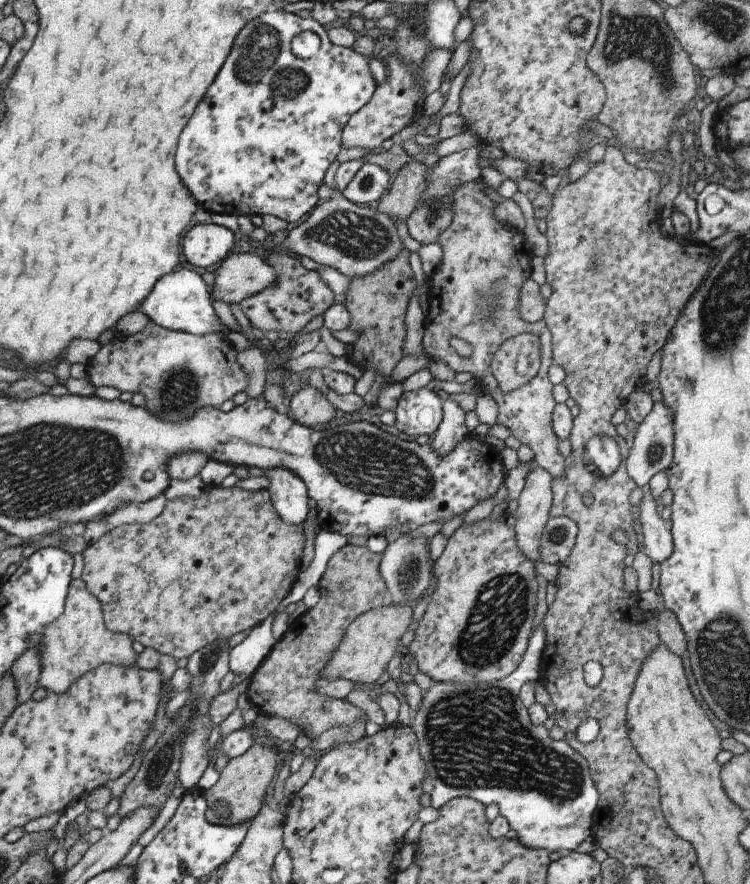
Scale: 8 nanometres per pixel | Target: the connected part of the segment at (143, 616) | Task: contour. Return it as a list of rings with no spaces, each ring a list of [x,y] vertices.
[[[206,487],[207,491],[200,498],[178,498],[167,500],[164,510],[148,524],[126,524],[106,532],[98,542],[89,544],[81,553],[84,557],[84,572],[81,580],[89,592],[100,602],[103,611],[103,622],[111,632],[126,634],[133,641],[142,643],[145,648],[154,648],[160,654],[173,656],[174,659],[189,658],[214,640],[229,640],[240,632],[253,630],[262,620],[276,611],[282,600],[286,598],[301,573],[301,558],[306,536],[302,524],[286,524],[276,512],[266,487],[256,490],[240,490],[240,488]]]

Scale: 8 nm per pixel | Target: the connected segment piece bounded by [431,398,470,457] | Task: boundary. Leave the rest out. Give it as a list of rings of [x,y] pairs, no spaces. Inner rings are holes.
[[[445,398],[443,420],[431,443],[438,456],[444,457],[450,454],[464,438],[470,435],[465,422],[466,413],[457,401]]]

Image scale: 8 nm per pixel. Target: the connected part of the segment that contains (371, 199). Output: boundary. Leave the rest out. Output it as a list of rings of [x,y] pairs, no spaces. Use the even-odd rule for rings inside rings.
[[[366,163],[344,188],[343,196],[352,204],[375,206],[389,191],[392,174],[374,163]]]

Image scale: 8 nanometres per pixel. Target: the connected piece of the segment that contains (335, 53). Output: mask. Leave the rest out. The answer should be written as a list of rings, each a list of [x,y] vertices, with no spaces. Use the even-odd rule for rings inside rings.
[[[262,12],[260,16],[256,16],[254,20],[246,22],[246,26],[240,30],[238,38],[234,40],[234,46],[228,54],[226,64],[222,66],[222,70],[218,72],[218,78],[212,82],[212,86],[208,88],[206,96],[200,100],[200,104],[196,106],[190,122],[186,124],[182,136],[180,136],[180,144],[178,144],[178,152],[176,152],[176,170],[182,176],[184,184],[188,186],[191,196],[208,212],[219,213],[223,215],[239,216],[264,216],[272,215],[278,219],[286,221],[288,224],[298,222],[302,216],[306,216],[318,204],[318,190],[322,186],[326,172],[330,168],[330,164],[336,161],[340,150],[342,150],[342,136],[350,116],[354,112],[358,112],[368,100],[372,98],[376,92],[377,82],[370,72],[369,58],[358,54],[351,47],[336,46],[329,40],[328,32],[324,26],[317,24],[311,18],[302,18],[290,12]],[[310,31],[318,35],[321,46],[316,54],[307,60],[296,58],[292,54],[290,44],[292,39],[301,32]]]

